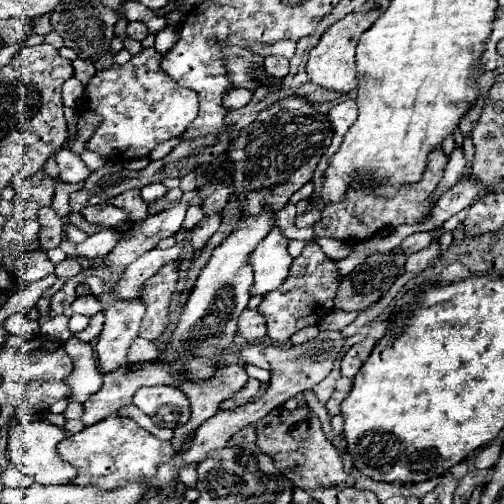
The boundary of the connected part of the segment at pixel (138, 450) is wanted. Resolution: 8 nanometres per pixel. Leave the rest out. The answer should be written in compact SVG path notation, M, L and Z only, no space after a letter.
M111 414L105 420L67 436L59 444L57 452L65 462L73 464L79 470L77 480L73 480L75 484L95 484L109 490L119 488L119 484L127 484L129 480L153 476L153 472L157 472L157 464L161 464L161 460L169 460L175 450L171 442L155 438L147 430L139 428L133 420Z

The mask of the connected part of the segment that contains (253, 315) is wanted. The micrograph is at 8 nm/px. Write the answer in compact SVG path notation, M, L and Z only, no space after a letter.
M245 310L239 316L239 336L245 342L261 342L265 338L265 320L257 310Z

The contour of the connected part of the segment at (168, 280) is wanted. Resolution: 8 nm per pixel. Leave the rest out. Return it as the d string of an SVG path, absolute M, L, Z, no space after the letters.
M177 260L167 262L153 278L145 284L141 298L147 302L147 312L141 320L139 336L155 340L167 326L167 308L169 298L175 292L177 282Z

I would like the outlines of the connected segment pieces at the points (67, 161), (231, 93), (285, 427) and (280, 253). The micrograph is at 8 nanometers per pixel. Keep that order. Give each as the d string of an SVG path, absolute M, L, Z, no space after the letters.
M59 148L53 156L55 156L57 166L59 166L59 180L83 182L89 176L89 170L83 164L83 160L77 154L73 154L69 148Z
M231 88L223 94L223 106L225 108L241 108L251 100L251 90L245 88Z
M283 406L275 408L271 414L255 422L255 432L257 432L255 444L261 448L261 452L277 460L277 470L283 472L293 484L295 478L299 478L299 486L303 490L345 486L347 474L343 468L343 460L337 448L323 434L319 418L315 418L315 414L307 406L297 406L295 410L287 410Z
M277 226L257 244L257 248L249 256L255 282L249 290L251 296L265 296L281 286L289 272L289 264L293 258L287 252L287 238L283 238Z

